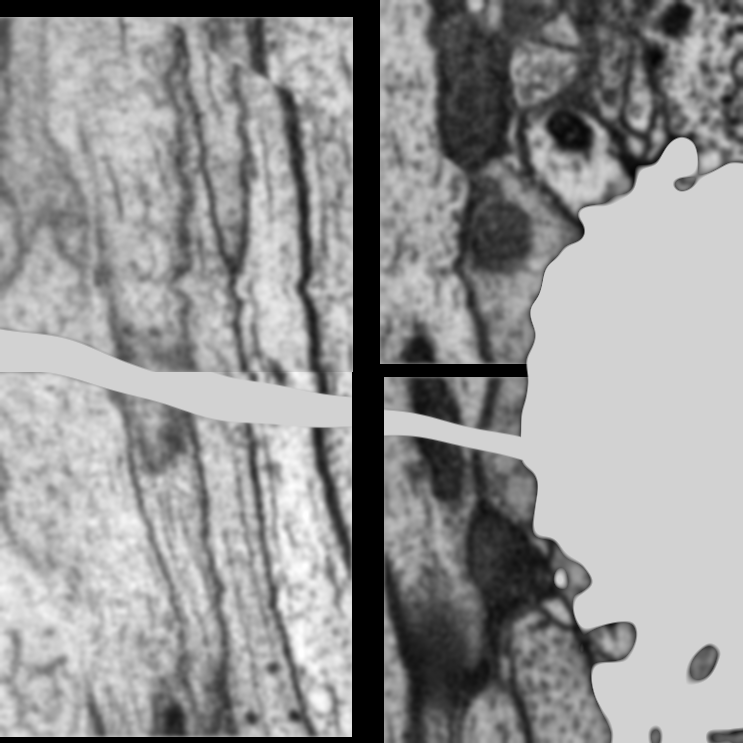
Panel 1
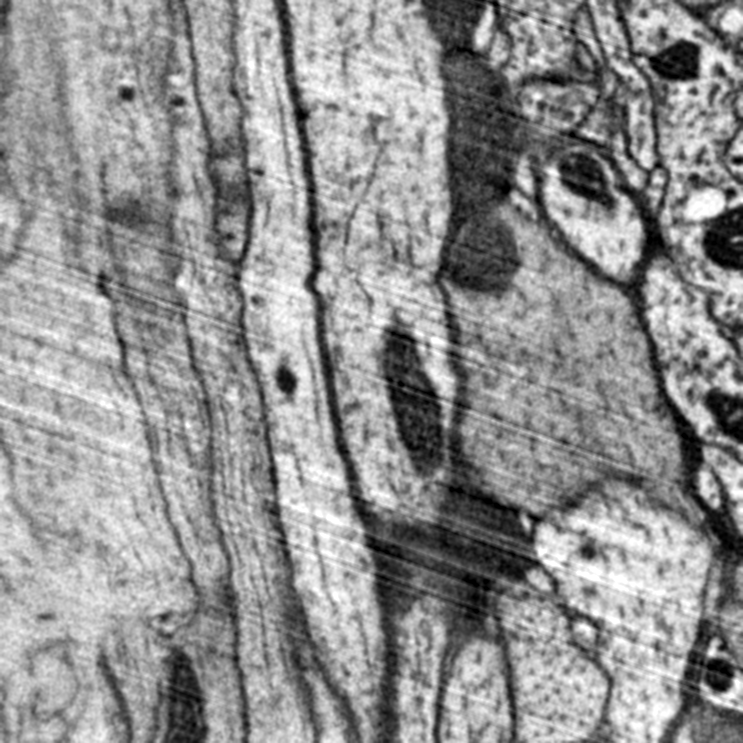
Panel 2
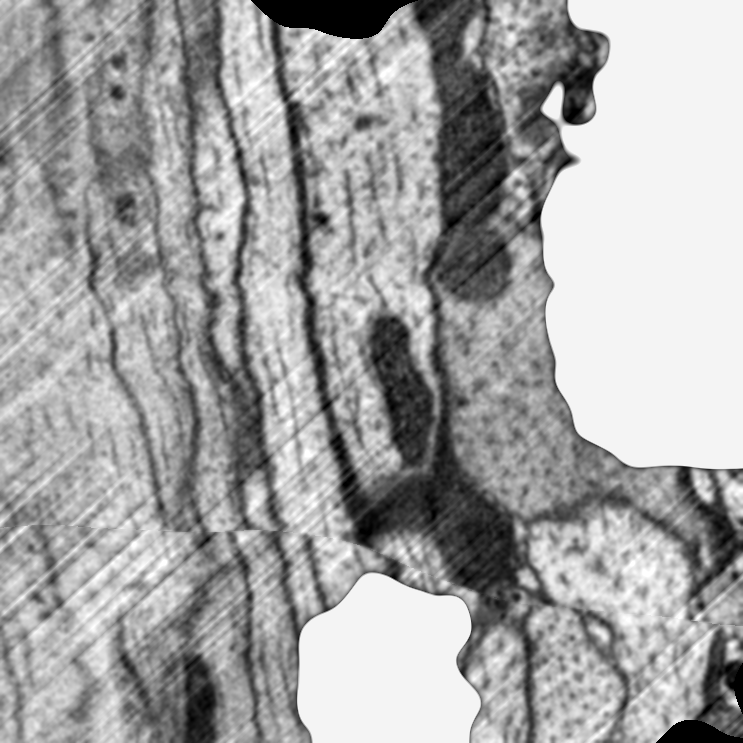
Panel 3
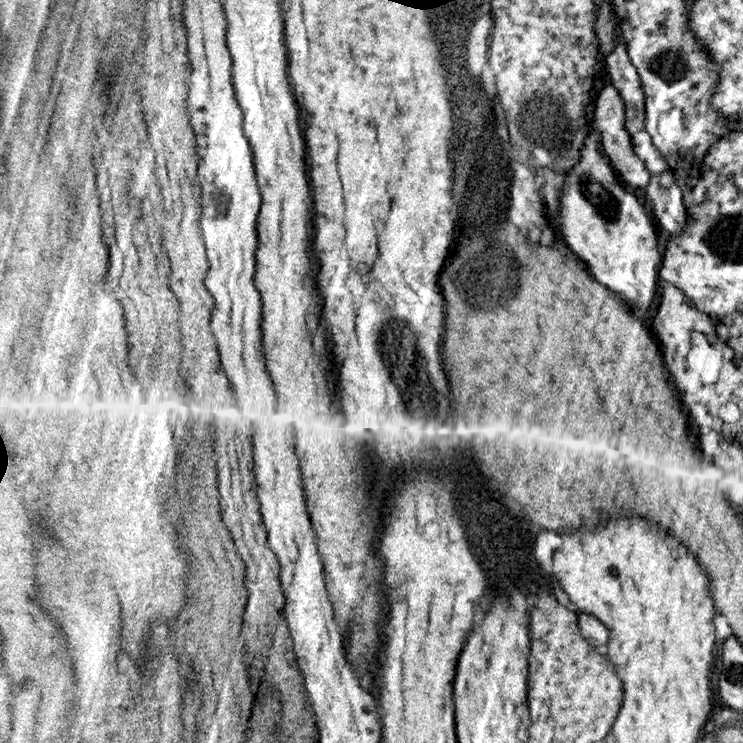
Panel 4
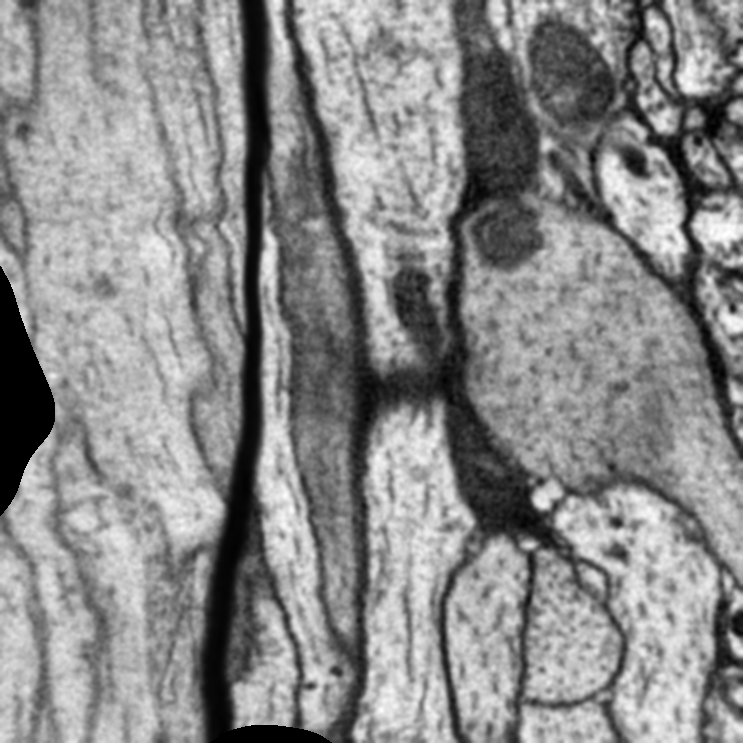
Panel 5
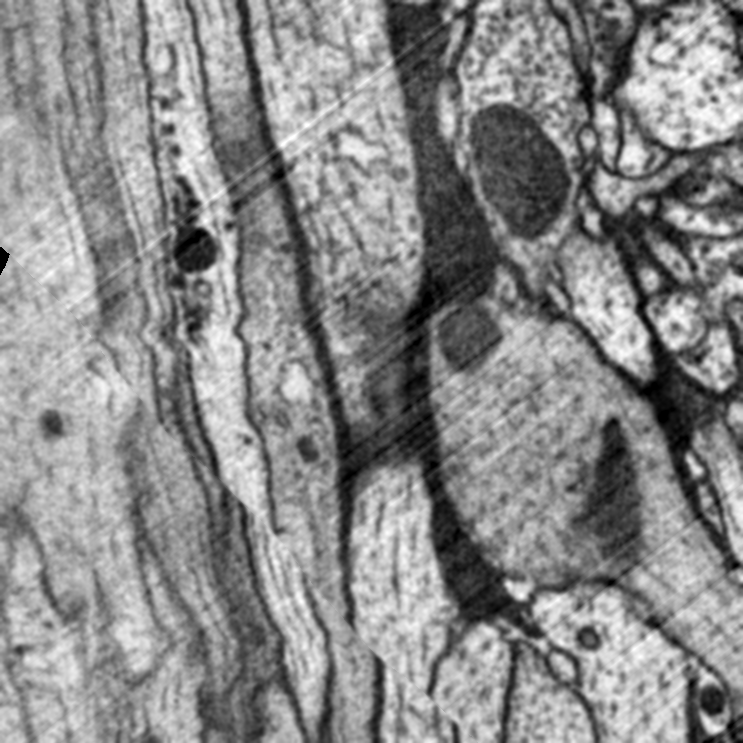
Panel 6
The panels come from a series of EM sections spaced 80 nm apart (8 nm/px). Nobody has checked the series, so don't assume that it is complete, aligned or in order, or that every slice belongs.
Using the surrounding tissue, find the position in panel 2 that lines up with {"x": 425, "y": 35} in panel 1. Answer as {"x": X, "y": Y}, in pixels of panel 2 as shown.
{"x": 427, "y": 67}

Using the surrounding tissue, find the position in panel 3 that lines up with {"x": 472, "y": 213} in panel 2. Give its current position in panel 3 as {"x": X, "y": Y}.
{"x": 459, "y": 211}

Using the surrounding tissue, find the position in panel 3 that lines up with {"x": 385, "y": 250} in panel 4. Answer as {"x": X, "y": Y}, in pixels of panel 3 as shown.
{"x": 379, "y": 249}

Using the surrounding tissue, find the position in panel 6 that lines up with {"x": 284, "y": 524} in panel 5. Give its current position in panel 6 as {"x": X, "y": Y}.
{"x": 298, "y": 654}

